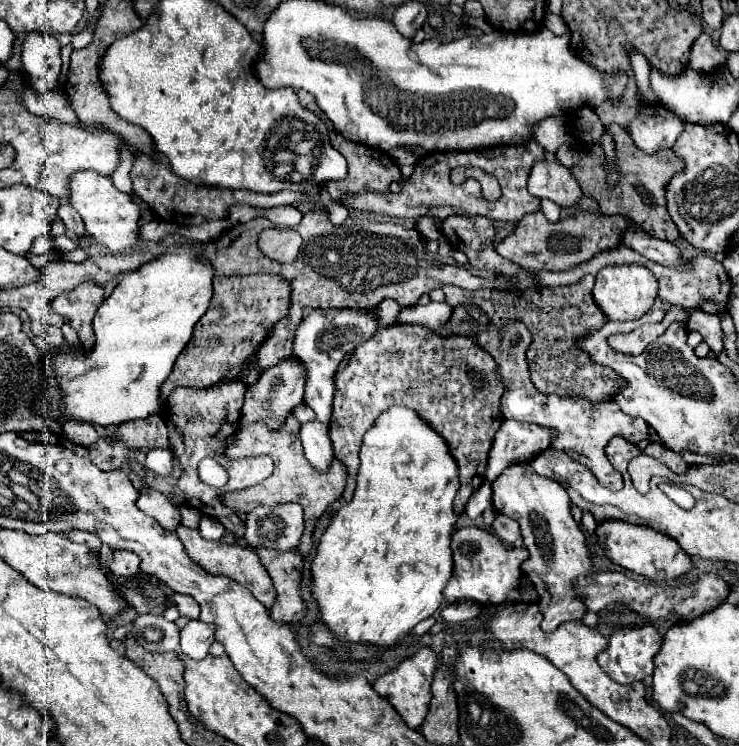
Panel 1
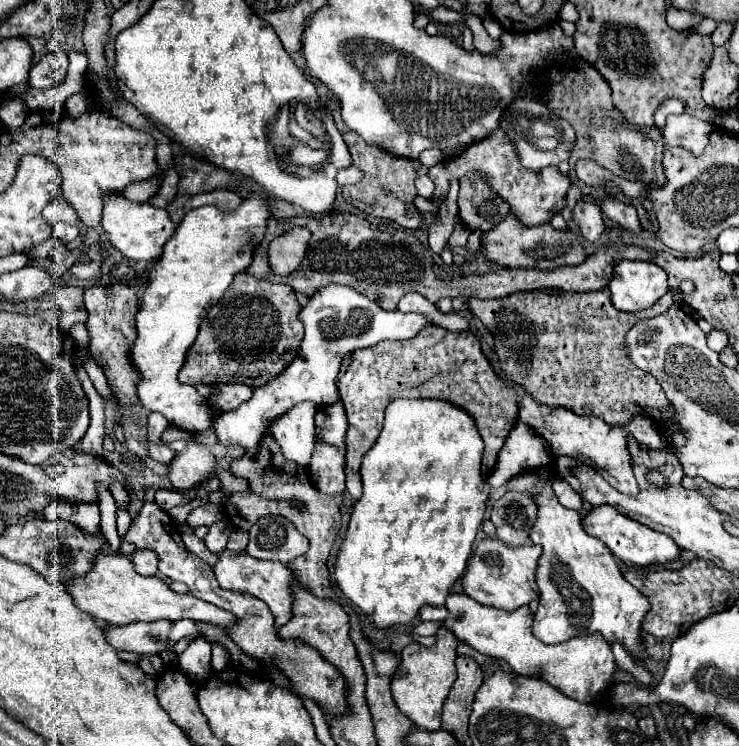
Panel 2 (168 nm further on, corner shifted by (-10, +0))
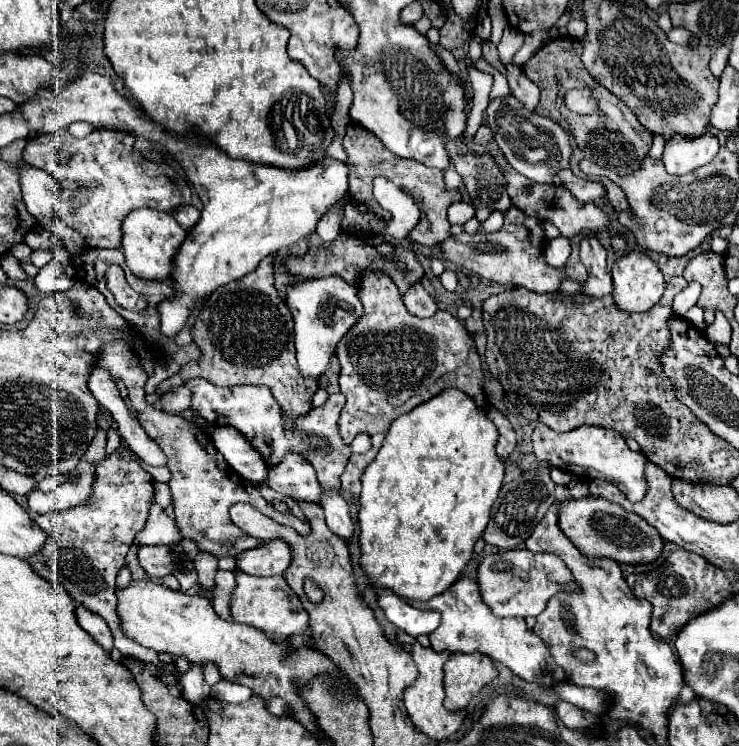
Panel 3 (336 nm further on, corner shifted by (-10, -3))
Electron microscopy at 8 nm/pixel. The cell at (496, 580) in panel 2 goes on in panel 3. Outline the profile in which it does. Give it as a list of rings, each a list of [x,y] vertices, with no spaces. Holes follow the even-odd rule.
[[[511,549],[487,555],[477,569],[477,585],[483,603],[497,617],[537,617],[557,591],[577,589],[571,571],[555,553],[531,553],[529,549]]]

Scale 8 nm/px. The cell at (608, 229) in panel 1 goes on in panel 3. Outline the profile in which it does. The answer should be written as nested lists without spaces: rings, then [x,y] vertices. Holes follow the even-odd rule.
[[[511,207],[509,211],[505,211],[505,223],[493,235],[461,233],[461,235],[449,237],[441,243],[445,259],[449,259],[453,265],[457,265],[461,269],[473,271],[495,283],[525,287],[535,293],[551,293],[551,291],[559,289],[559,285],[567,279],[567,273],[565,273],[565,269],[547,265],[543,247],[545,247],[543,223],[535,217],[527,217],[517,207]]]

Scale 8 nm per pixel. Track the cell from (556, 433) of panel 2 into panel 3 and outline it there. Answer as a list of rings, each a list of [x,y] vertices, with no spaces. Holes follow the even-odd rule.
[[[537,423],[533,429],[533,449],[539,461],[549,463],[551,467],[559,467],[563,471],[569,471],[573,475],[587,476],[590,478],[603,479],[613,483],[623,491],[623,495],[629,501],[641,501],[645,495],[645,481],[643,481],[643,465],[647,457],[643,453],[635,453],[629,449],[625,439],[605,427],[595,427],[595,425],[583,425],[567,433],[557,433],[545,423]]]

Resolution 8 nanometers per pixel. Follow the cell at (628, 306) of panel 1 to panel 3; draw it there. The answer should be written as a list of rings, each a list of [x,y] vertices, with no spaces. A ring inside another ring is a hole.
[[[631,251],[611,269],[613,301],[625,313],[649,311],[665,291],[665,279],[645,253]]]

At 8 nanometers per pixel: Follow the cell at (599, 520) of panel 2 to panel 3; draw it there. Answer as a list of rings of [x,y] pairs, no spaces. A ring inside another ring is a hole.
[[[593,495],[579,501],[565,501],[559,505],[559,527],[563,533],[583,551],[585,555],[603,555],[615,559],[617,563],[651,563],[663,553],[661,535],[639,519],[639,515],[623,511],[623,507],[615,507],[615,503],[607,503],[605,499],[595,499]]]

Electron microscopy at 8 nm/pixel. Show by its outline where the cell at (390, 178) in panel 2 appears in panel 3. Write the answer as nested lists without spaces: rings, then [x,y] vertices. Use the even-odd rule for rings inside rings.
[[[347,123],[345,127],[345,137],[343,137],[343,147],[349,155],[347,159],[347,165],[349,165],[349,171],[351,171],[351,179],[349,179],[349,195],[353,201],[359,201],[359,203],[365,203],[369,207],[373,207],[379,215],[381,215],[381,209],[379,205],[375,203],[375,199],[371,197],[371,183],[363,183],[363,179],[353,179],[359,177],[359,175],[369,175],[371,179],[381,175],[389,181],[393,181],[397,187],[401,187],[407,195],[411,195],[417,205],[419,205],[419,211],[421,211],[421,219],[419,223],[411,229],[409,233],[409,239],[425,245],[425,247],[437,247],[441,241],[445,241],[451,233],[449,233],[449,221],[447,221],[447,207],[451,203],[457,203],[461,201],[457,189],[455,191],[447,191],[445,189],[445,183],[443,183],[443,173],[441,169],[435,169],[435,167],[427,167],[423,163],[417,163],[417,161],[407,161],[407,159],[401,159],[397,155],[393,155],[391,151],[387,151],[383,147],[383,143],[379,143],[379,139],[375,139],[375,135],[367,133],[367,129],[363,129],[361,125],[357,123]]]

